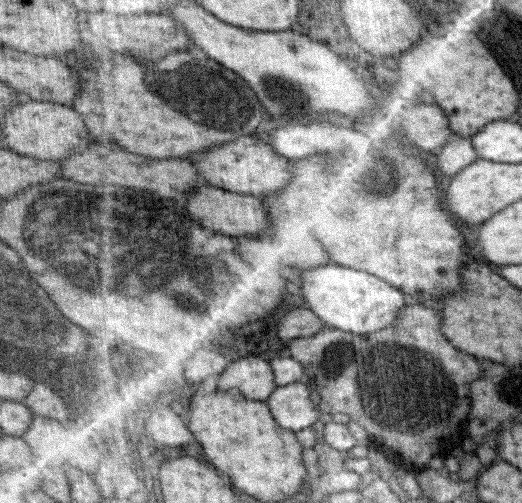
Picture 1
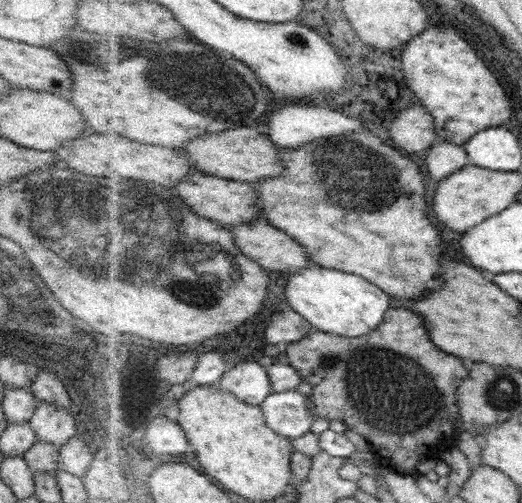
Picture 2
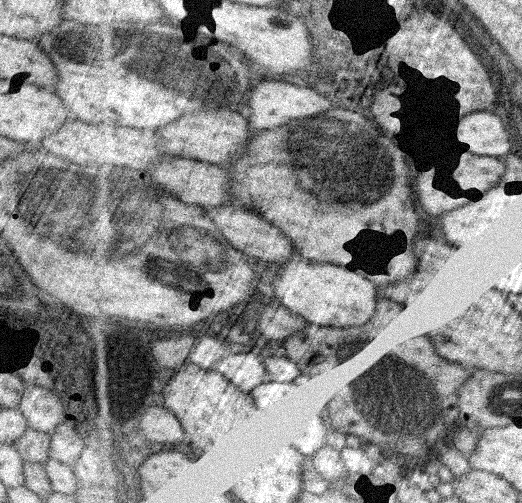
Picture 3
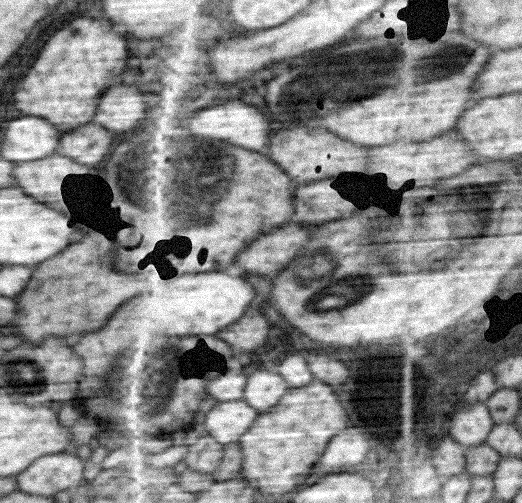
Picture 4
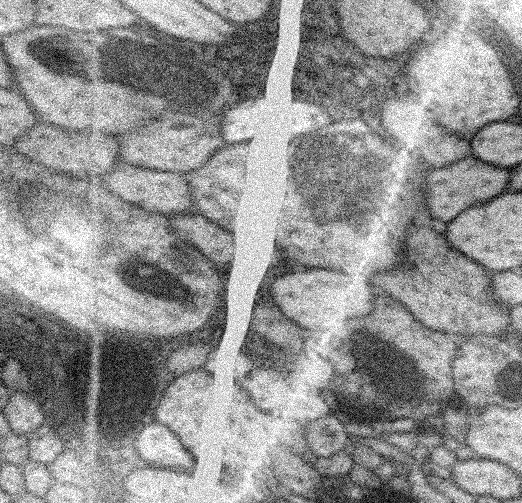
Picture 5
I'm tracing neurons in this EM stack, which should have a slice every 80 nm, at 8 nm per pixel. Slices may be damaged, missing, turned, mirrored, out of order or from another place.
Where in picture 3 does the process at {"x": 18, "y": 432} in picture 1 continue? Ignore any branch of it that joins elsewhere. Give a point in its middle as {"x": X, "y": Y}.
{"x": 7, "y": 387}

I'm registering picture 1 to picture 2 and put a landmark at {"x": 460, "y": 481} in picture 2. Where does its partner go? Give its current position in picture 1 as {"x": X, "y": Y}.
{"x": 467, "y": 474}

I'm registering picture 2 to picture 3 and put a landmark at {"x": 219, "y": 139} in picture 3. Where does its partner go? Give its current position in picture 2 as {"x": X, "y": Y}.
{"x": 231, "y": 153}

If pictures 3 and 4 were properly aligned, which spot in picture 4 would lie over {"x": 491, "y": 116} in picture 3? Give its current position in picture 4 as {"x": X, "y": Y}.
{"x": 18, "y": 121}

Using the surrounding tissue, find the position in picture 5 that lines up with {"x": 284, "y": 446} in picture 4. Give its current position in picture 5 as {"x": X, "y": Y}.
{"x": 245, "y": 445}

